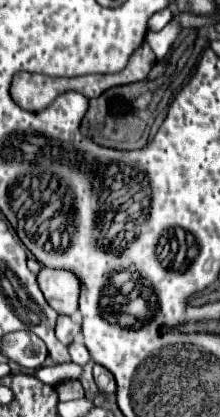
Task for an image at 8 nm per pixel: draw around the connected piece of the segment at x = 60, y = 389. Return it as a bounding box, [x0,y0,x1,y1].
[55,381,85,401]

